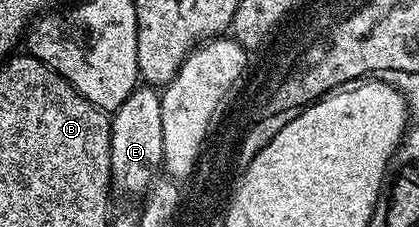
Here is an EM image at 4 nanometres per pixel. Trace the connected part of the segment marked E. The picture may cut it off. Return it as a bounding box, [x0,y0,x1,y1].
[110,85,164,196]

